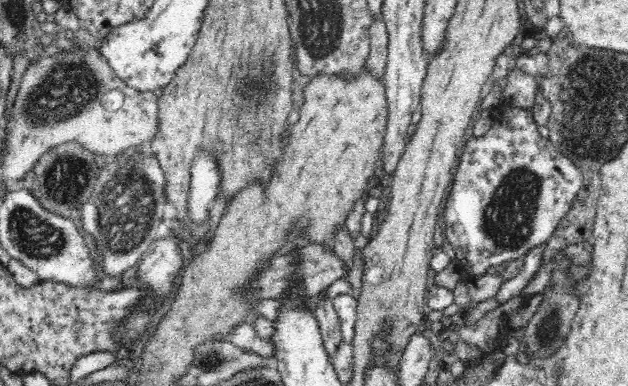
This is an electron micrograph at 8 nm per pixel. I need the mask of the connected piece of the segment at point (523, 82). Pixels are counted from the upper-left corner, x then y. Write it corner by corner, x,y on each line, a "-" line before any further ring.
519,69
510,72
503,95
512,101
513,106
530,110
535,106
534,99
536,99
536,89
538,89
534,77

